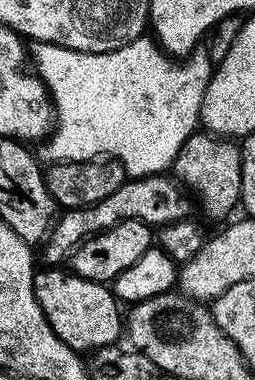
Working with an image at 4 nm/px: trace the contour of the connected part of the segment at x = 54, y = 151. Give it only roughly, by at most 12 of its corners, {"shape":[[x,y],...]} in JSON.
{"shape":[[36,42],[48,162],[163,175],[200,128],[203,47]]}

